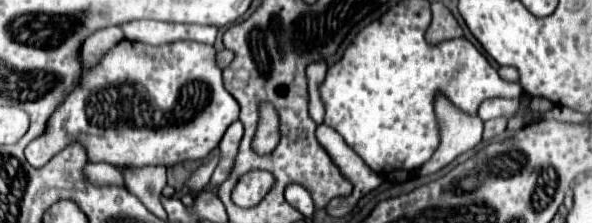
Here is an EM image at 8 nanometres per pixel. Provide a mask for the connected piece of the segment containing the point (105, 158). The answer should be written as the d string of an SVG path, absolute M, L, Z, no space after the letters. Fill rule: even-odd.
M122 39L100 57L94 67L82 63L82 77L74 91L56 107L48 119L46 131L30 141L26 159L34 167L46 165L56 153L70 143L80 143L90 163L108 163L116 167L172 167L182 161L198 161L216 149L226 129L238 119L238 103L222 85L222 69L216 65L216 49L198 41L174 41L164 45L148 45Z

